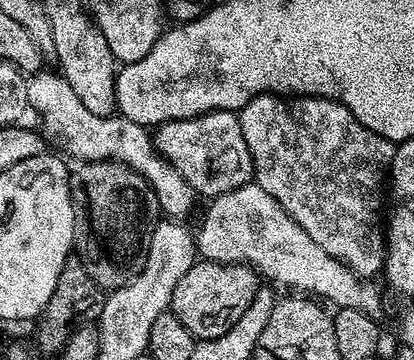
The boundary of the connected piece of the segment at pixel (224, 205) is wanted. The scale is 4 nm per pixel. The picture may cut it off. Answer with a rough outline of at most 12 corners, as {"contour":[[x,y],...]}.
{"contour":[[255,181],[222,193],[201,260],[377,314],[380,295]]}

